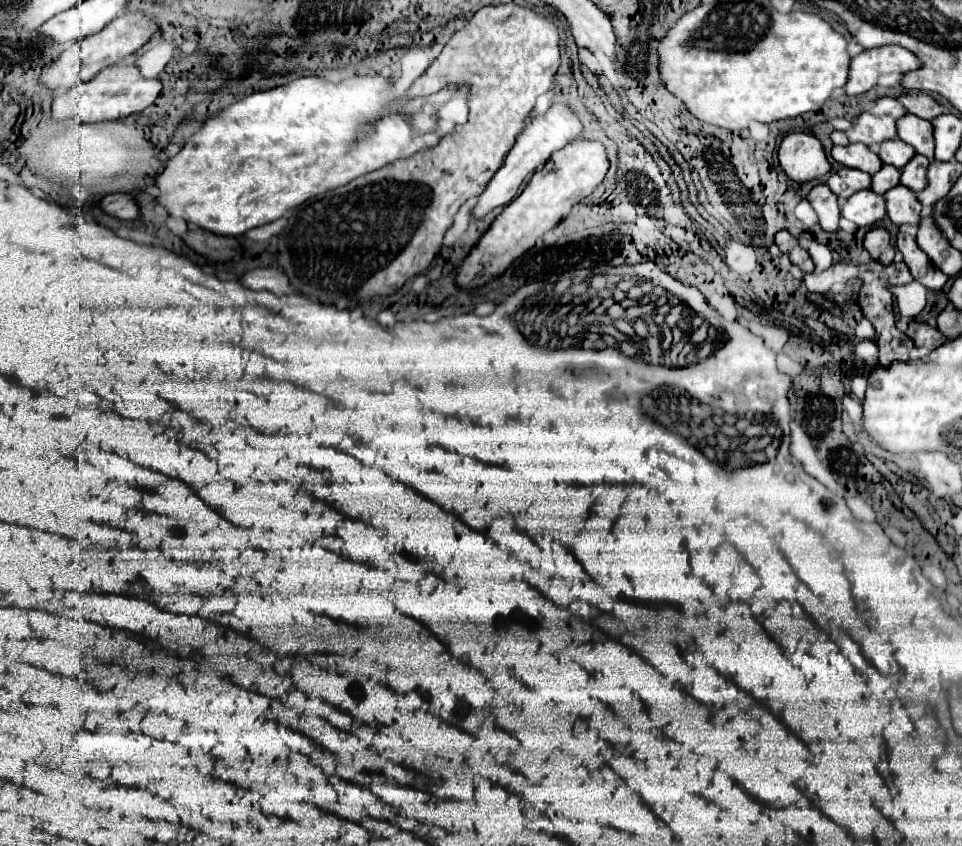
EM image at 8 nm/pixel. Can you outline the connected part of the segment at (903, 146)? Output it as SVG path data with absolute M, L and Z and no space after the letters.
M898 138L882 142L880 152L878 152L878 156L882 158L884 164L892 164L896 168L904 168L914 158L914 154L916 154L916 150Z

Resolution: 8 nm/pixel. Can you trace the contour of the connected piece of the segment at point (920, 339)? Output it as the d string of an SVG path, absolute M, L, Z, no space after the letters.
M910 322L906 334L914 340L914 344L918 348L924 346L928 350L934 350L946 342L946 336L942 332L938 332L936 328L932 328L928 324L920 324L920 322Z

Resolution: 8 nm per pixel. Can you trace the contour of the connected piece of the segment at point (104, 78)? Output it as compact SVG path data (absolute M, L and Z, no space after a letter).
M114 64L102 70L96 78L86 84L80 84L66 94L58 96L52 102L52 118L54 120L76 120L76 122L102 122L102 120L118 120L130 116L134 112L142 112L148 108L156 96L160 94L160 82L144 78L134 64Z

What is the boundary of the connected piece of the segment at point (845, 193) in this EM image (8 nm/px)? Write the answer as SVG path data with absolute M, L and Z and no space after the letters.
M844 166L828 178L828 186L836 196L840 196L840 200L846 200L850 198L850 194L856 194L858 190L868 190L870 180L872 180L870 174Z

